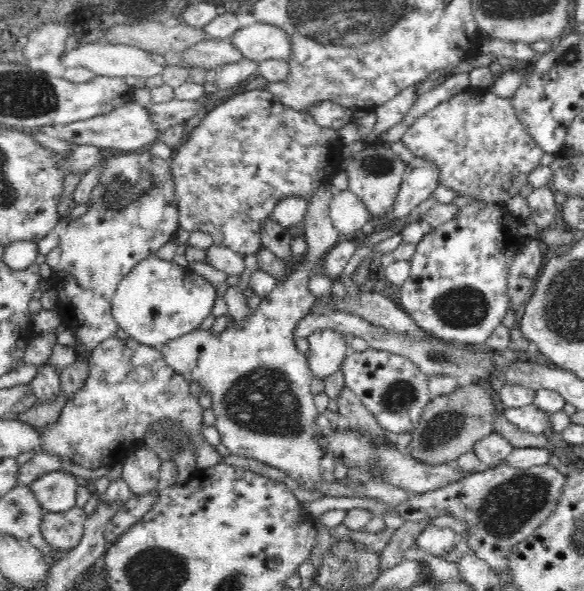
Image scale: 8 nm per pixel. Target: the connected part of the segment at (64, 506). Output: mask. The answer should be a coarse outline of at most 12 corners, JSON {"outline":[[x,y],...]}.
{"outline":[[48,472],[30,484],[43,512],[76,506],[81,481]]}

